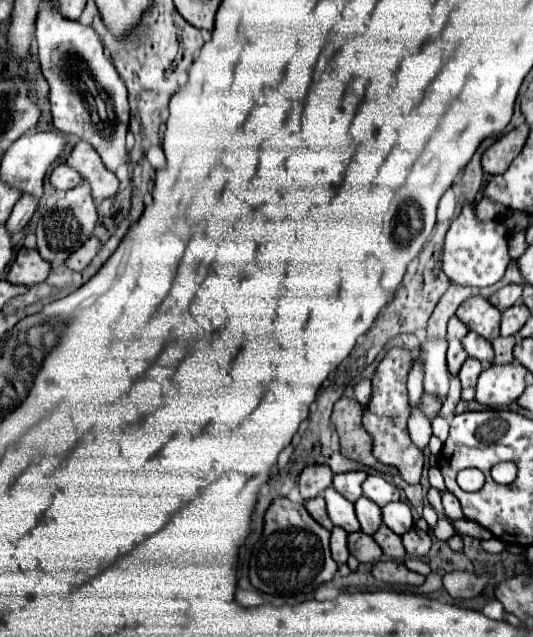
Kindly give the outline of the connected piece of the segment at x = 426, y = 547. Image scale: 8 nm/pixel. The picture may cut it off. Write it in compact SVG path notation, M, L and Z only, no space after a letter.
M410 529L402 535L402 543L404 543L404 549L406 553L410 555L416 555L416 557L426 557L428 551L430 551L430 535L422 529Z

